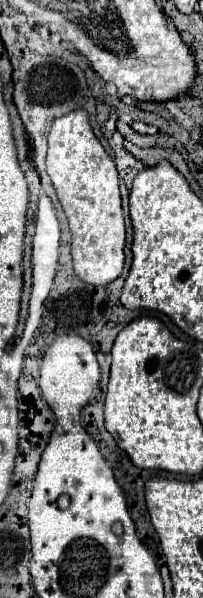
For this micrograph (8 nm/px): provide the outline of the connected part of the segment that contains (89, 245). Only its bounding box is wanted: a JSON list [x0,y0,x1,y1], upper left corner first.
[47,110,125,286]

